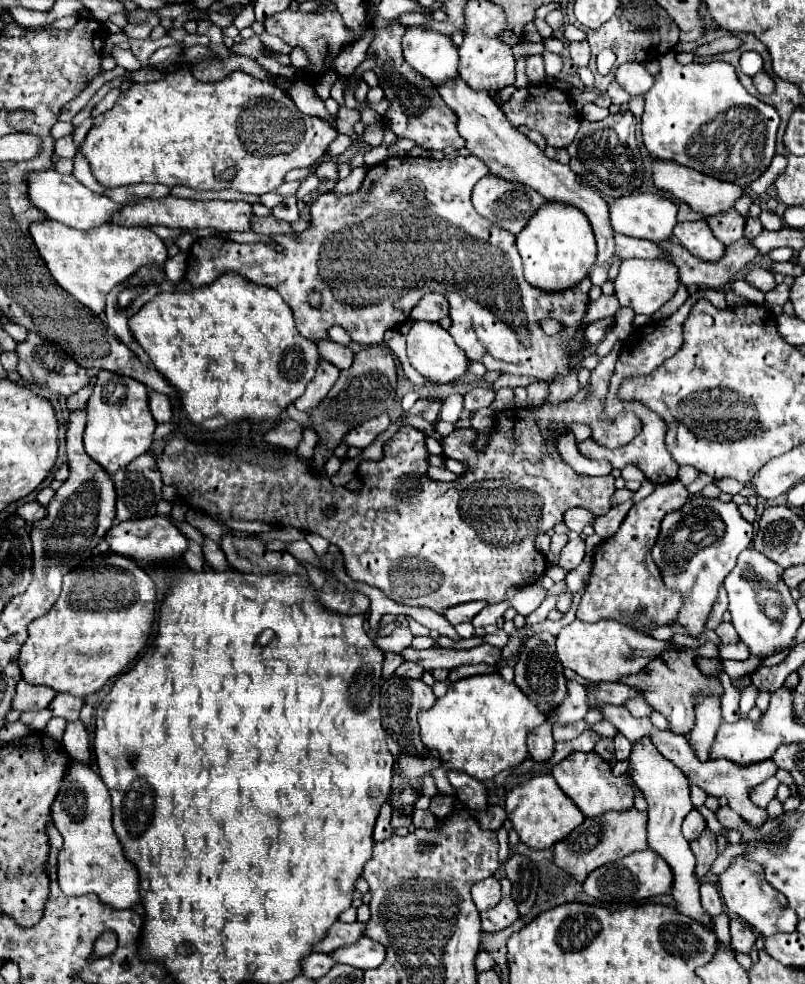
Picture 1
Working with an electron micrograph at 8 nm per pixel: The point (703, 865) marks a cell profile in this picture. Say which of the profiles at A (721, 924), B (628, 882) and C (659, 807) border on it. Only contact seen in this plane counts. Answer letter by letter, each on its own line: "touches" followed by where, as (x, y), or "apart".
A: apart
B: apart
C: touches (694, 859)

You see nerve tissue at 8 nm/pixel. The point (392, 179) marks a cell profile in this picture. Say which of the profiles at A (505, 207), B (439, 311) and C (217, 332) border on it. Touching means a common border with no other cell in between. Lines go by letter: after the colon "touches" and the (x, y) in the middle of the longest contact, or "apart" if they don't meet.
A: touches (482, 214)
B: touches (445, 298)
C: touches (258, 285)

